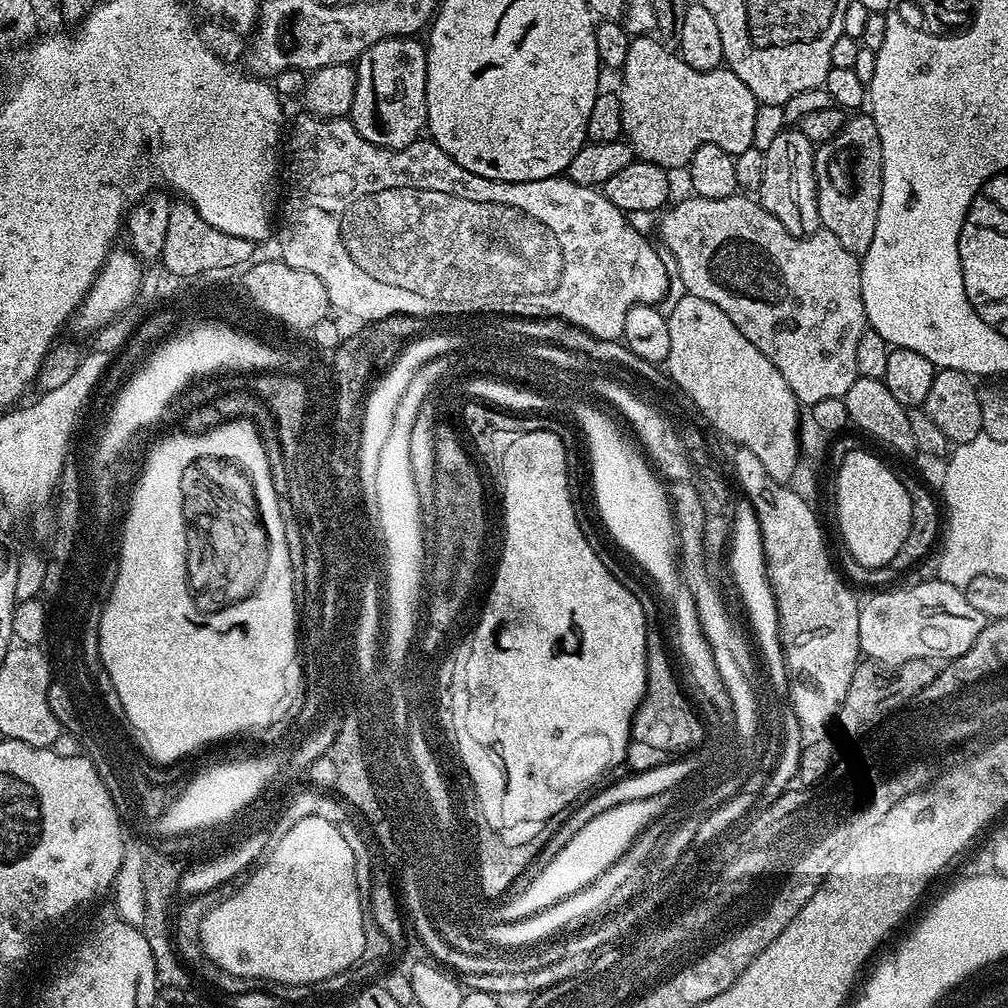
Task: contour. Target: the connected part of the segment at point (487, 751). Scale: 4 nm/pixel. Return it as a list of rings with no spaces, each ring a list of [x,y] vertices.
[[[546,430],[527,432],[511,437],[503,445],[504,452],[502,448],[499,453],[498,467],[502,470],[502,482],[508,484],[508,556],[504,556],[504,568],[500,568],[500,580],[496,580],[492,604],[488,604],[484,624],[480,624],[476,636],[476,652],[472,652],[472,664],[468,664],[472,712],[468,712],[468,737],[462,742],[464,760],[468,760],[472,776],[476,776],[476,788],[480,788],[480,800],[484,800],[484,812],[488,812],[488,820],[492,820],[492,824],[496,824],[496,828],[500,828],[500,832],[504,832],[508,840],[524,840],[524,836],[532,836],[532,832],[540,828],[536,820],[560,816],[593,787],[591,784],[603,772],[625,763],[632,740],[632,719],[648,685],[647,622],[643,616],[641,597],[623,580],[619,580],[609,565],[608,568],[604,565],[603,558],[599,556],[601,553],[592,548],[579,528],[576,510],[571,504],[567,454],[560,435],[561,433],[550,433]]]

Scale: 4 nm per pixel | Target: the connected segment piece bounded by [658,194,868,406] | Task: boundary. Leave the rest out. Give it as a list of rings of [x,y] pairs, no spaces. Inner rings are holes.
[[[692,194],[689,195],[689,200],[680,200],[676,205],[673,203],[659,217],[658,232],[660,228],[660,236],[664,239],[665,246],[668,247],[667,255],[670,260],[670,255],[672,255],[671,263],[674,265],[675,275],[676,272],[680,275],[680,280],[684,283],[683,291],[687,295],[706,298],[706,302],[714,302],[714,306],[718,306],[718,310],[722,310],[722,314],[726,314],[726,318],[730,318],[730,322],[734,322],[734,326],[738,326],[738,330],[742,330],[744,337],[750,342],[754,342],[754,346],[758,346],[758,350],[762,350],[762,354],[766,354],[766,358],[770,358],[770,362],[774,362],[774,366],[778,366],[778,374],[782,374],[782,378],[786,378],[786,386],[790,386],[790,390],[801,405],[810,406],[814,402],[822,402],[822,398],[844,397],[858,378],[856,375],[858,338],[862,338],[862,334],[868,328],[866,310],[862,302],[860,260],[854,254],[850,254],[850,250],[846,250],[846,246],[842,246],[842,242],[838,242],[838,238],[834,238],[834,234],[829,232],[821,230],[813,236],[790,234],[786,230],[786,226],[782,226],[782,222],[778,222],[778,218],[774,218],[774,214],[767,212],[753,197],[751,200],[748,196],[751,195],[737,194],[730,198],[711,200]]]

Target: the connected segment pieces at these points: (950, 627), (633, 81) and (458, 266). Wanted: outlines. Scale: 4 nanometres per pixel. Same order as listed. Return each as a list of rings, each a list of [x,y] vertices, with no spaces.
[[[942,579],[909,588],[897,586],[863,601],[858,618],[860,651],[881,666],[895,666],[914,658],[957,660],[974,646],[985,623],[986,617],[966,602],[964,589],[955,588]]]
[[[646,35],[631,39],[620,75],[622,82],[618,87],[618,95],[622,106],[622,134],[637,159],[672,172],[675,168],[687,167],[698,146],[718,145],[727,153],[736,155],[755,145],[759,101],[751,94],[750,88],[727,67],[721,66],[710,72],[694,70],[657,37]]]
[[[303,114],[296,120],[296,125],[292,128],[292,141],[289,142],[288,148],[292,151],[292,161],[288,164],[288,197],[284,200],[284,217],[279,217],[278,228],[280,224],[280,252],[279,259],[290,265],[294,270],[306,270],[306,274],[314,274],[314,278],[322,278],[322,286],[326,286],[326,294],[328,295],[329,305],[333,309],[336,308],[340,312],[345,312],[348,316],[353,316],[356,322],[367,322],[377,320],[378,318],[386,318],[387,316],[436,316],[436,317],[463,317],[463,312],[492,312],[496,304],[502,304],[503,298],[509,298],[513,290],[522,290],[522,292],[538,292],[538,294],[554,294],[554,308],[556,308],[555,319],[563,320],[568,324],[572,324],[575,328],[580,328],[589,335],[600,340],[619,341],[624,334],[626,326],[626,310],[630,310],[636,304],[659,305],[660,299],[668,292],[668,272],[670,276],[670,268],[666,263],[665,257],[656,253],[654,245],[648,241],[649,237],[636,227],[635,223],[622,211],[618,210],[618,206],[614,206],[614,202],[610,202],[605,198],[603,191],[595,188],[587,188],[586,186],[578,186],[578,182],[565,178],[563,175],[551,176],[550,178],[542,178],[534,182],[522,182],[521,184],[507,184],[501,180],[491,180],[490,178],[482,178],[478,174],[470,174],[470,170],[466,170],[462,166],[458,166],[449,156],[444,153],[440,147],[432,143],[431,139],[421,138],[415,140],[410,146],[405,148],[375,148],[370,142],[366,142],[366,138],[362,138],[362,134],[358,134],[358,130],[354,130],[351,119],[324,119],[321,116],[311,114]]]

